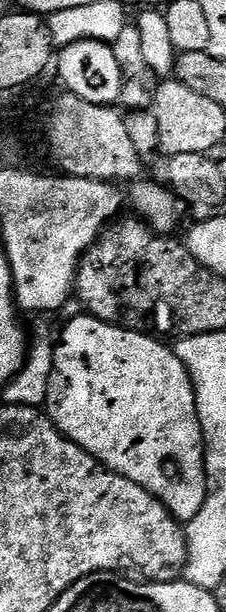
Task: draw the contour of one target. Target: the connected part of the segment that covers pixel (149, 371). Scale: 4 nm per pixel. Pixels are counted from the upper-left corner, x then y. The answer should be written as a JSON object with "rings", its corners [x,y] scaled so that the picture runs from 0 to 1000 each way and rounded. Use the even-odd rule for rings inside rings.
{"rings":[[[350,511],[336,521],[305,523],[243,560],[230,613],[199,634],[199,644],[208,644],[199,676],[226,683],[248,701],[305,721],[323,721],[358,734],[389,737],[425,753],[451,757],[460,763],[478,763],[487,770],[513,770],[535,779],[637,796],[681,815],[712,817],[739,827],[770,848],[788,848],[796,855],[819,858],[841,848],[872,845],[872,838],[889,838],[889,825],[907,825],[907,812],[916,810],[916,761],[898,745],[898,703],[872,675],[863,637],[819,596],[783,585],[770,572],[752,565],[735,567],[730,562],[699,560],[699,557],[721,557],[690,552],[681,546],[646,546],[628,547],[615,541],[558,541],[544,531],[456,528],[420,516],[381,511]]]}

